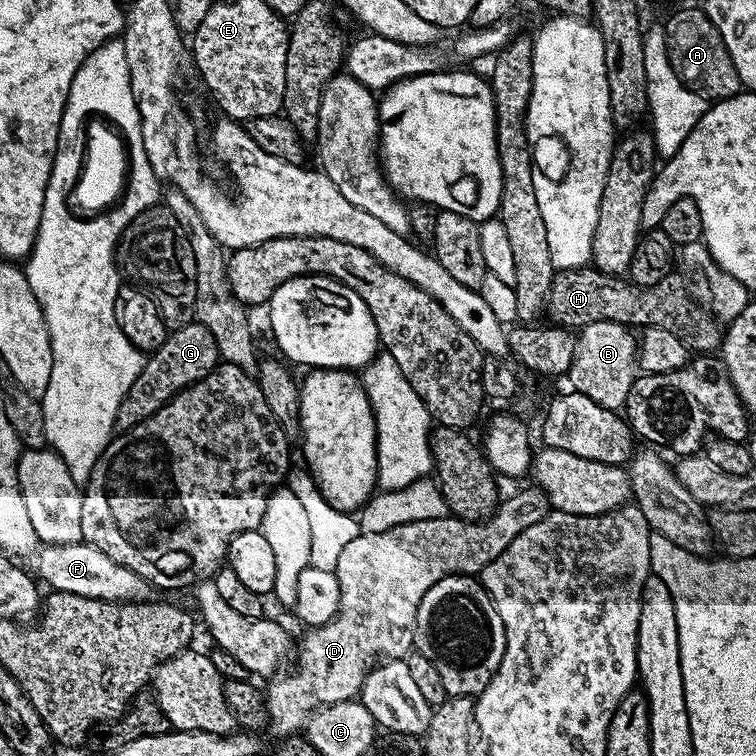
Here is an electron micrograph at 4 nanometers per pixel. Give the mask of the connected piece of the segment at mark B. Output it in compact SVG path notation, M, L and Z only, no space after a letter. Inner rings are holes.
M605 320L590 323L581 329L576 338L575 358L566 375L566 380L572 383L569 385L602 407L613 410L623 409L626 398L630 394L630 386L638 375L638 342L635 333L631 332L633 331L625 325Z

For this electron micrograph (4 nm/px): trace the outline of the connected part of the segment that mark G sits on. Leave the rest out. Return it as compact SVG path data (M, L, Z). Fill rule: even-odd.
M193 322L171 331L162 346L145 359L138 378L134 378L130 390L126 390L122 406L118 406L116 428L127 430L141 424L162 410L165 402L172 400L182 389L206 378L206 374L213 372L221 360L218 343L206 326Z

